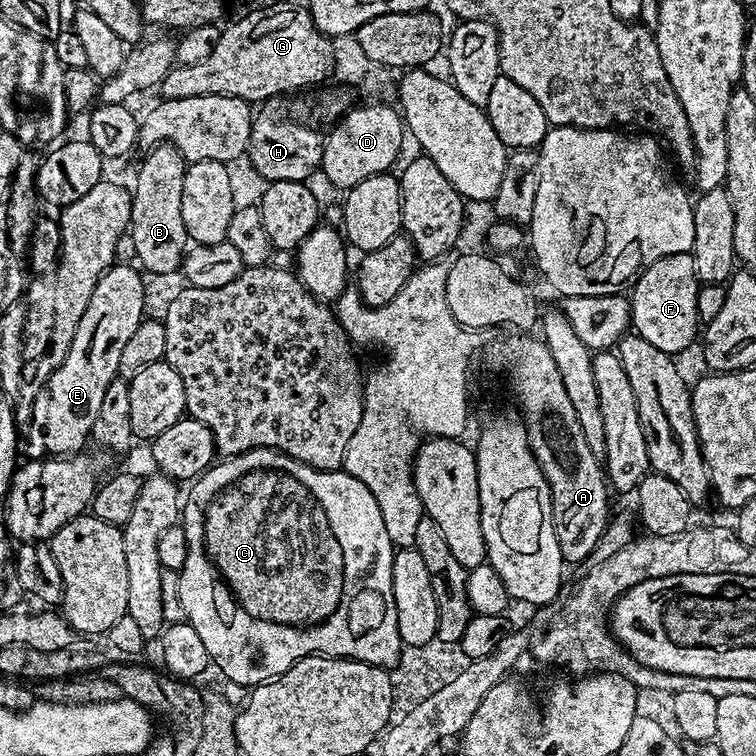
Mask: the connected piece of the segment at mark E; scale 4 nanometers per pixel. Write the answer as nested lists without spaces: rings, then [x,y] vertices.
[[[120,262],[108,269],[96,284],[94,294],[90,294],[90,302],[86,306],[86,314],[82,314],[82,322],[78,322],[78,330],[70,342],[70,350],[62,362],[62,366],[46,385],[46,391],[40,392],[32,407],[32,423],[27,425],[28,456],[34,460],[60,458],[65,454],[76,454],[89,439],[94,418],[98,418],[98,409],[102,407],[102,394],[106,394],[106,386],[120,370],[122,349],[126,342],[138,330],[140,321],[145,319],[144,312],[144,280],[135,267],[128,262]]]

